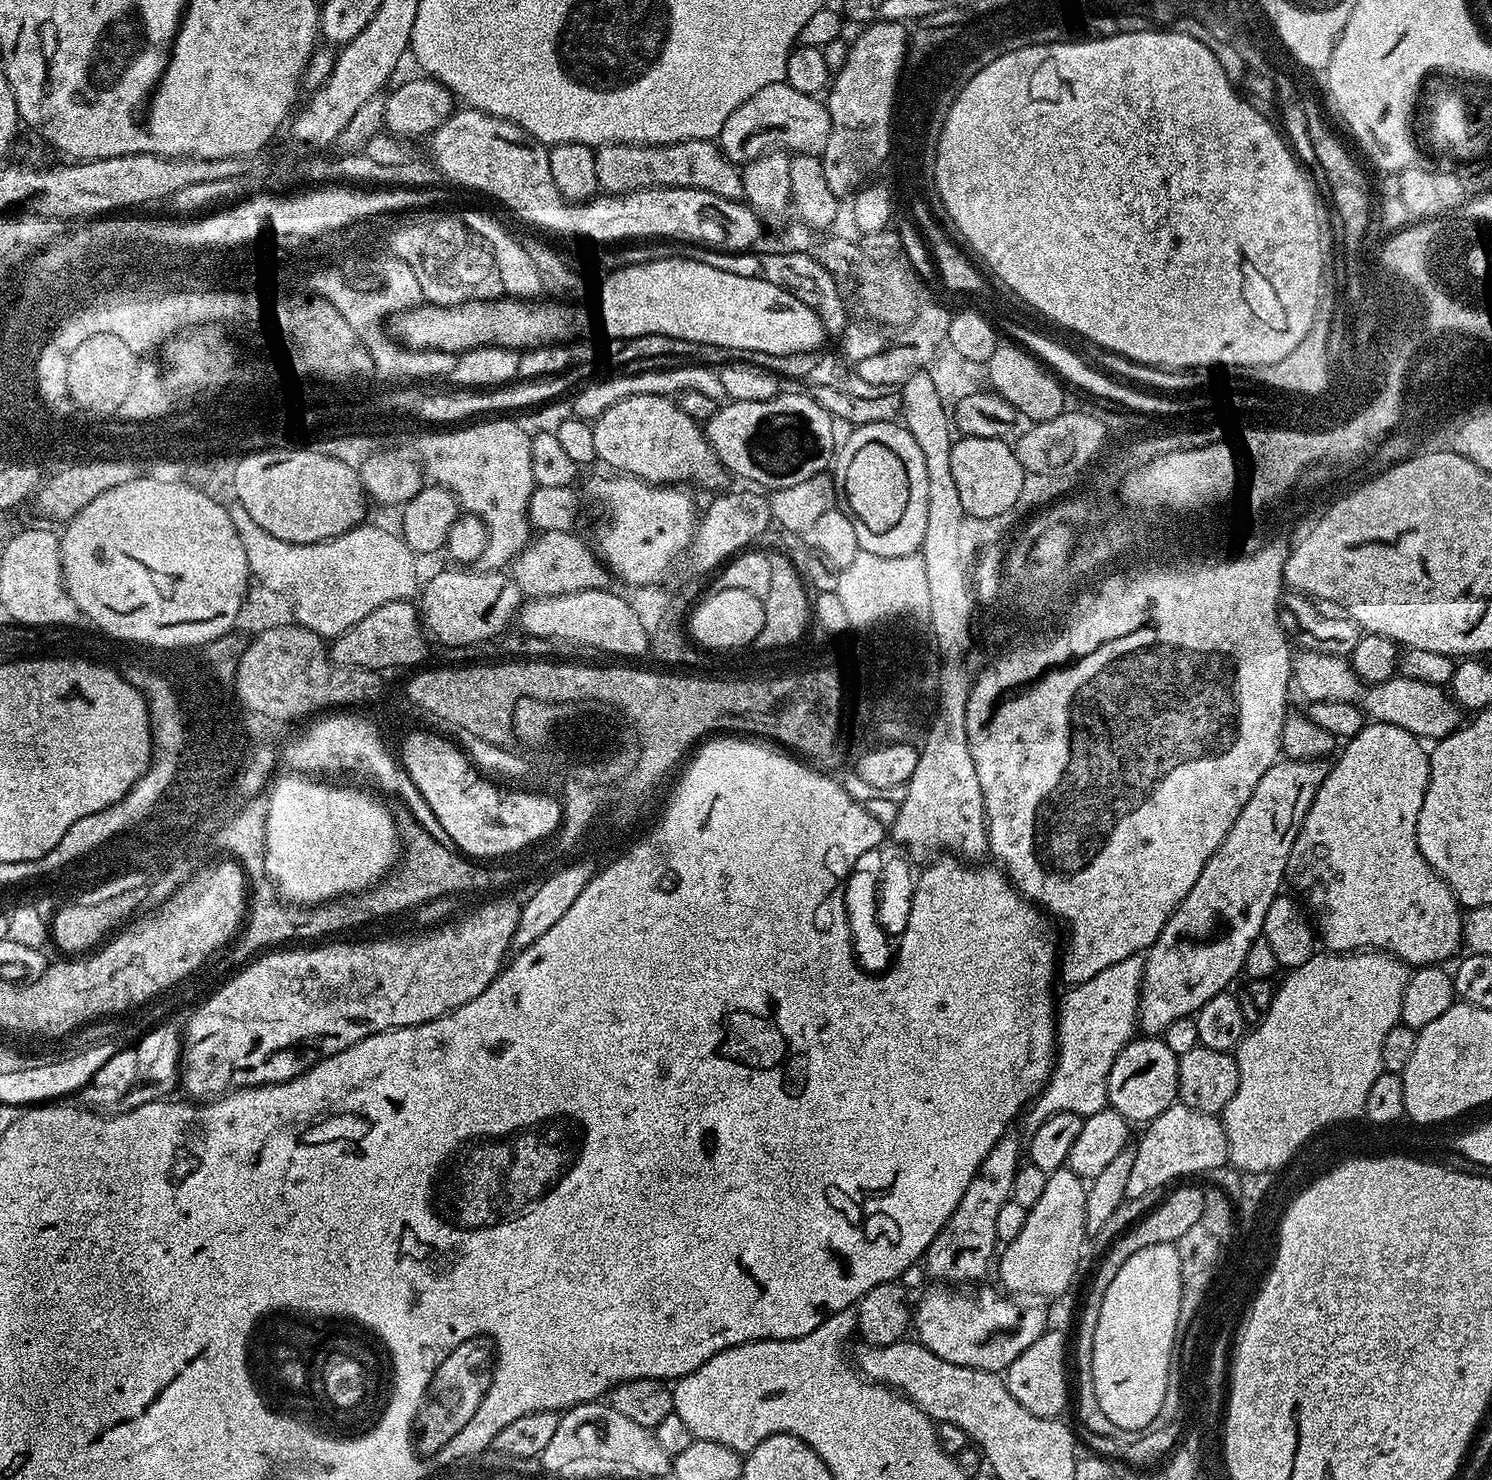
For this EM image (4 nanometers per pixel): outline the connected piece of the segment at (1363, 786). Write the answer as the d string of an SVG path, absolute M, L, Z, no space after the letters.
M1375 722L1365 723L1364 729L1347 741L1343 747L1339 749L1339 752L1341 751L1340 757L1338 757L1339 752L1335 757L1335 760L1337 759L1336 765L1333 763L1329 767L1326 778L1318 786L1318 794L1314 794L1314 802L1294 838L1294 846L1290 850L1290 858L1288 859L1287 883L1289 885L1292 883L1293 890L1297 892L1295 895L1306 905L1307 911L1314 921L1315 931L1327 951L1375 950L1386 952L1389 956L1394 956L1409 966L1436 966L1441 962L1448 962L1444 960L1450 959L1456 951L1461 951L1462 948L1462 905L1445 880L1425 862L1416 837L1418 814L1422 810L1422 802L1426 798L1426 790L1428 789L1429 753L1420 737L1402 730L1402 726L1390 726Z

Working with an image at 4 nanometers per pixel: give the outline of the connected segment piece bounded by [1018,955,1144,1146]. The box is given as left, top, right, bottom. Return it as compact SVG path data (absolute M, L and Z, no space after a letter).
M1141 955L1131 956L1122 962L1108 966L1089 982L1075 985L1059 1001L1057 1009L1057 1054L1052 1072L1040 1095L1029 1105L1021 1117L1018 1135L1021 1145L1027 1146L1035 1132L1054 1114L1072 1113L1093 1116L1107 1107L1108 1078L1115 1058L1128 1044L1136 1030L1139 1015L1141 978L1144 976L1144 959Z

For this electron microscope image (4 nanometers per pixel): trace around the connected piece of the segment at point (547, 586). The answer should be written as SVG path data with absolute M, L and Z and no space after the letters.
M540 532L511 565L511 579L528 598L562 596L565 592L591 588L607 589L610 573L590 544L589 548L586 541L579 540L572 532Z

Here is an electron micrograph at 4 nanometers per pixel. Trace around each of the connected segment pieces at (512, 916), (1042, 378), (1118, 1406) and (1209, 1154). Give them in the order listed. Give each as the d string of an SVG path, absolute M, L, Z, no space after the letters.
M500 894L495 898L488 898L485 904L480 904L477 906L473 912L468 912L465 914L461 920L452 920L449 924L444 924L441 928L432 928L429 932L412 932L409 936L384 936L381 940L356 940L353 944L324 944L321 948L290 948L294 946L288 946L284 949L285 952L278 952L282 950L268 950L265 951L260 957L253 959L250 963L247 963L244 967L244 970L239 969L236 973L236 976L233 981L229 983L227 986L218 986L214 991L216 991L204 1004L200 1005L198 1009L196 1009L190 1016L189 1020L185 1021L184 1029L182 1032L182 1036L190 1041L190 1045L186 1050L185 1057L182 1062L185 1060L304 1060L304 1048L300 1048L300 1040L304 1040L304 1032L268 1032L268 972L316 972L316 1016L336 1016L336 1048L340 1051L346 1050L350 1046L354 1046L358 1042L362 1042L362 1038L370 1038L374 1034L378 1034L379 1032L389 1032L391 1028L409 1028L410 1026L418 1026L419 1024L425 1024L426 1022L430 1022L434 1018L438 1018L439 1016L445 1016L448 1012L453 1012L458 1006L462 1006L466 1002L470 1002L474 998L478 998L478 994L482 994L482 990L486 990L486 986L490 986L490 982L494 982L494 978L499 974L500 969L504 967L506 963L506 957L509 955L510 949L512 948L512 939L514 938L514 934L518 930L518 918L520 917L520 906L521 901L511 900L510 897L504 896L508 894Z
M1012 342L997 343L994 354L990 354L986 365L986 380L991 391L1006 399L1021 417L1028 422L1041 424L1050 418L1058 418L1066 409L1064 399L1066 388L1044 364L1032 355L1027 348Z
M1155 1244L1138 1250L1118 1270L1118 1274L1114 1274L1114 1282L1106 1286L1102 1310L1098 1310L1098 1326L1094 1326L1092 1381L1102 1414L1106 1414L1109 1424L1121 1433L1142 1431L1148 1423L1154 1421L1162 1407L1166 1395L1167 1371L1174 1362L1172 1347L1178 1344L1176 1327L1181 1294L1180 1263L1178 1254L1170 1244Z
M1177 1102L1169 1106L1161 1116L1151 1120L1143 1132L1144 1137L1141 1138L1140 1144L1135 1145L1136 1157L1134 1166L1130 1170L1130 1186L1127 1195L1129 1201L1136 1200L1139 1196L1144 1196L1147 1192L1162 1187L1163 1184L1171 1185L1176 1182L1171 1182L1171 1180L1176 1180L1179 1176L1196 1176L1199 1172L1208 1172L1211 1168L1220 1168L1223 1164L1229 1163L1228 1139L1223 1119L1219 1115L1199 1113L1198 1110L1190 1109Z

